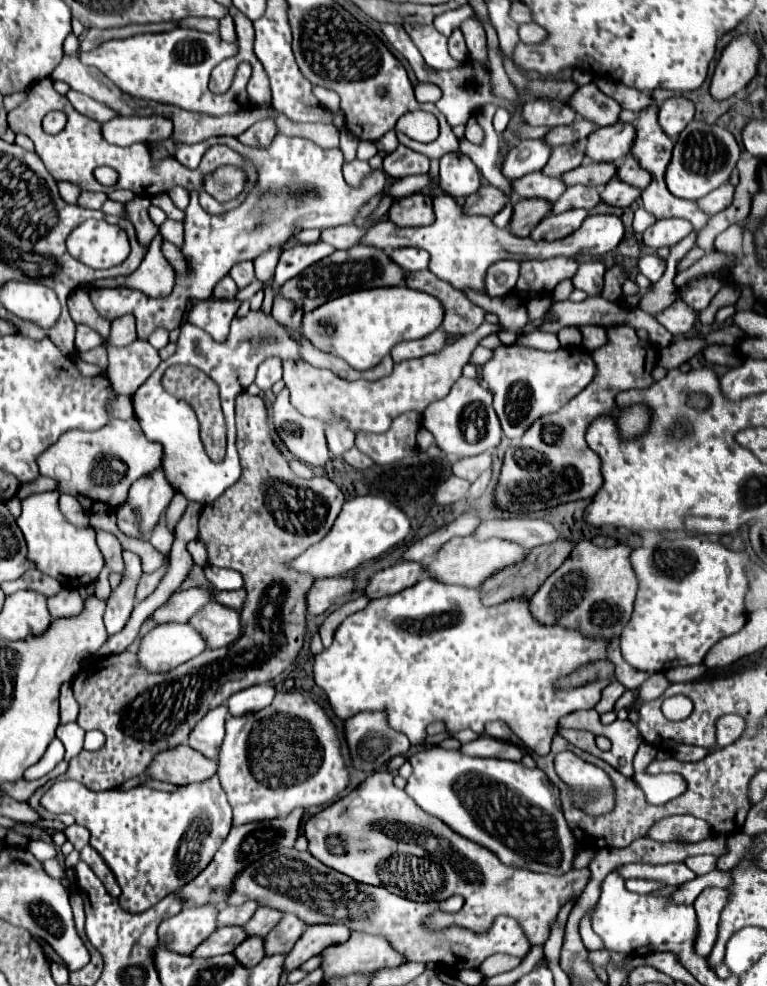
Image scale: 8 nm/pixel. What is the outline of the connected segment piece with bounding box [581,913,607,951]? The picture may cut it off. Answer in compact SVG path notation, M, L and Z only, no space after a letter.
M589 913L581 921L581 939L583 939L583 943L587 945L589 951L607 951L607 947L603 945L603 941L589 927Z

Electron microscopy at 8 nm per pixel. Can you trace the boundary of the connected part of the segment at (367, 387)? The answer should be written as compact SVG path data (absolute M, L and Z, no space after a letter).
M483 323L473 335L465 335L455 343L449 343L441 355L429 355L421 359L411 359L397 363L393 373L379 381L345 381L331 373L329 369L313 367L305 361L285 361L283 363L283 381L291 395L291 405L301 411L305 417L315 417L325 425L345 421L353 433L385 433L391 427L391 421L401 413L423 413L427 405L443 399L451 385L461 377L461 369L469 363L473 349L479 341L491 333L499 333L499 325Z

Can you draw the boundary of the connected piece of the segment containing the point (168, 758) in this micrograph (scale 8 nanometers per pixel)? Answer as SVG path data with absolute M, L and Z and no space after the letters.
M185 745L157 755L153 767L149 767L149 773L153 779L167 781L173 785L201 783L217 775L217 761Z

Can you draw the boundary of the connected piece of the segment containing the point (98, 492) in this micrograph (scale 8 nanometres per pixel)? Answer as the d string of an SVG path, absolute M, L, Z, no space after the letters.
M115 419L109 427L101 427L97 431L65 431L57 443L37 457L37 465L41 475L59 483L61 493L73 495L89 513L99 513L115 511L127 499L127 491L133 481L161 467L161 455L163 447L145 437L137 419Z

